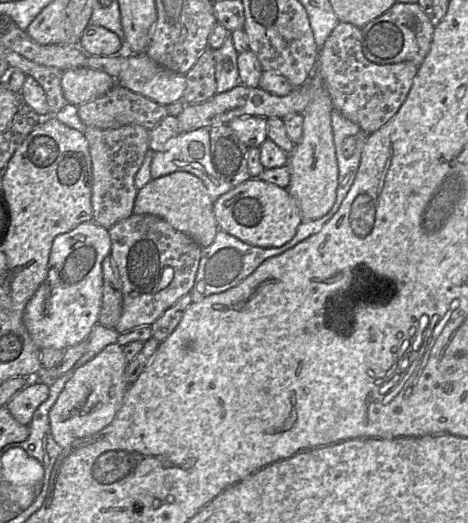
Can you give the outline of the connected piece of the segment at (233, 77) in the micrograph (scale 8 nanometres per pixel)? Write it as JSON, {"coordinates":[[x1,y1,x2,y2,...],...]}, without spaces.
{"coordinates":[[231,33,228,34,221,48,213,50,216,64,216,94,229,91,241,84,237,63,238,54,233,45]]}

